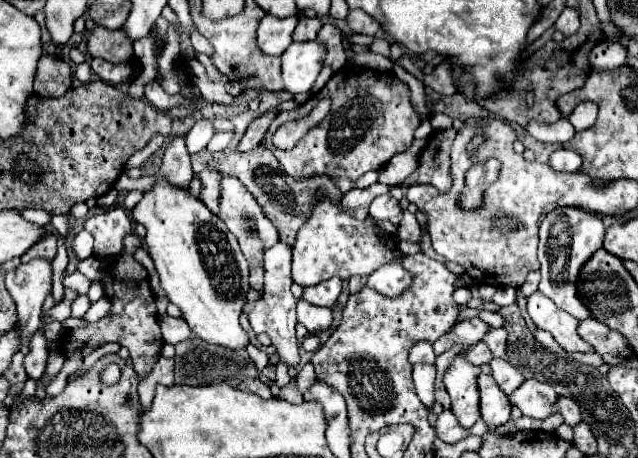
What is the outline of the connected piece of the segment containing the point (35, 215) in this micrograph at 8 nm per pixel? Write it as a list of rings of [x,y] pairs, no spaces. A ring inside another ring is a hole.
[[[25,208],[25,210],[19,210],[25,220],[29,222],[35,222],[35,224],[41,224],[41,226],[47,226],[49,220],[51,220],[51,214],[49,212],[43,212],[43,210],[33,210],[33,208]]]

